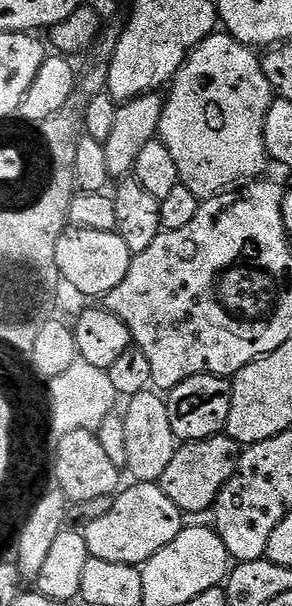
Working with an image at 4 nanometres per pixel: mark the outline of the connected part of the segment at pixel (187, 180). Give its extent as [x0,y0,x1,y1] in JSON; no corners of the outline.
[159,32,275,202]

